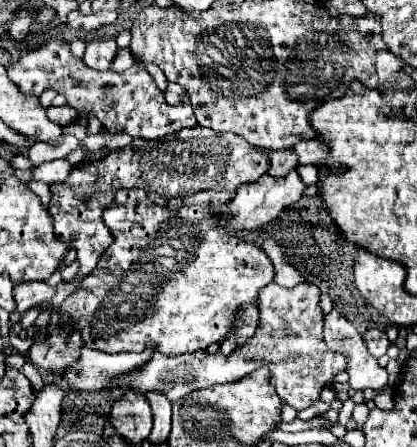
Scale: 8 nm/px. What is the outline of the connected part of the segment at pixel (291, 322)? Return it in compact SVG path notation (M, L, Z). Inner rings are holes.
M270 282L258 294L260 326L256 328L254 336L232 354L226 356L220 352L210 354L206 350L198 350L182 356L164 356L154 352L152 358L140 366L140 370L110 380L102 394L108 402L116 402L132 392L156 392L164 394L170 402L178 402L194 390L236 382L254 368L266 366L270 368L270 384L282 396L282 402L294 406L296 410L304 410L318 398L320 388L330 384L338 372L346 370L346 358L332 352L322 338L324 314L318 306L318 298L320 290L314 284L298 284L294 290L286 290Z

